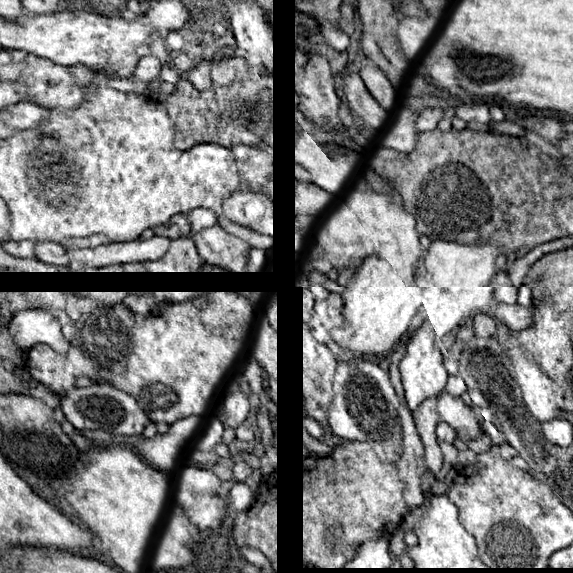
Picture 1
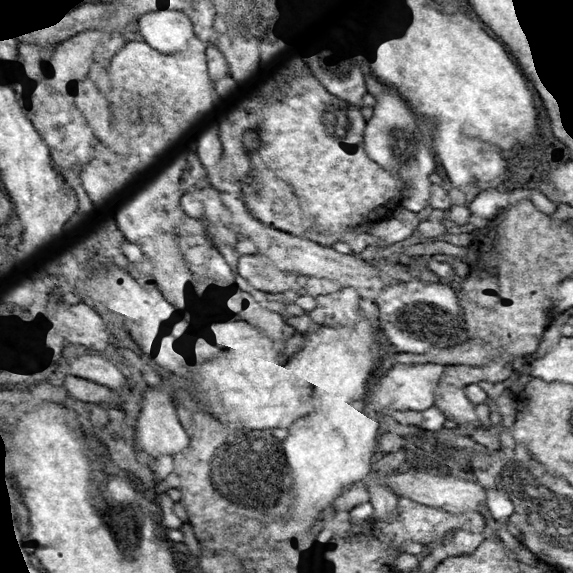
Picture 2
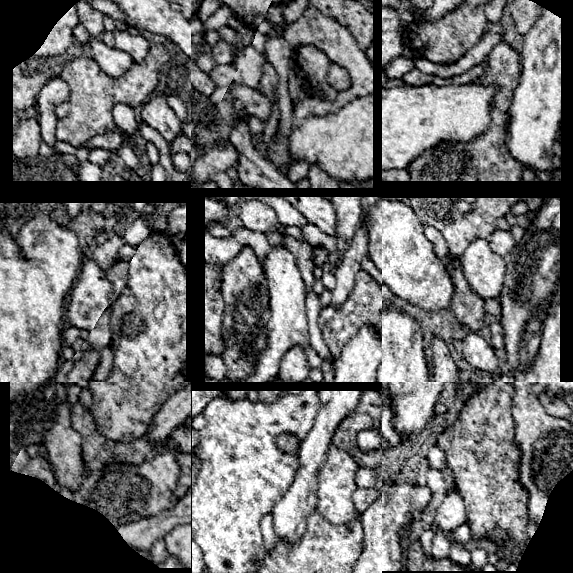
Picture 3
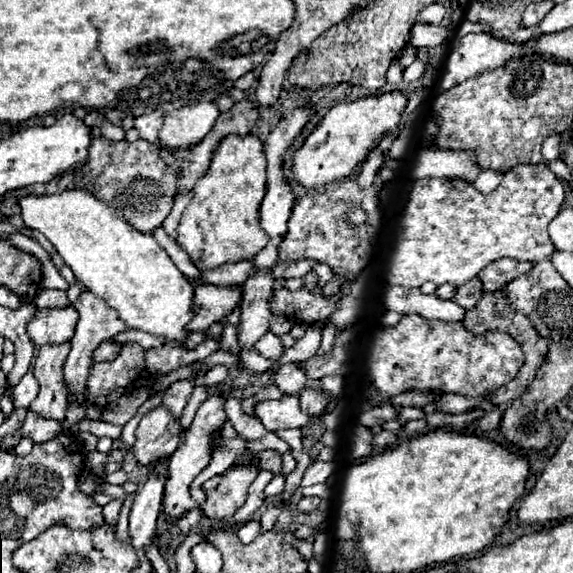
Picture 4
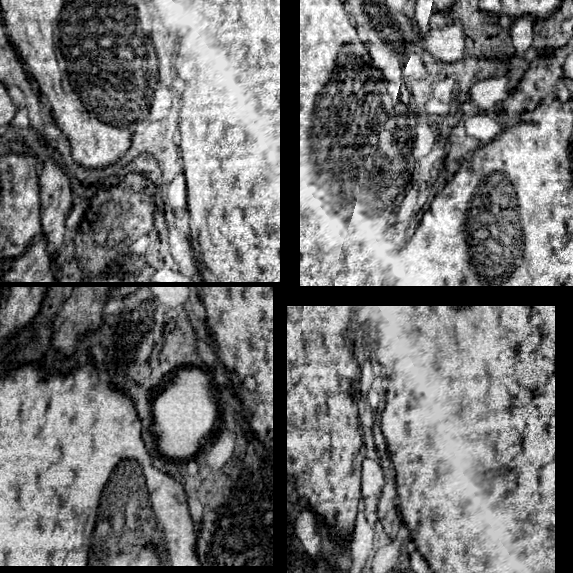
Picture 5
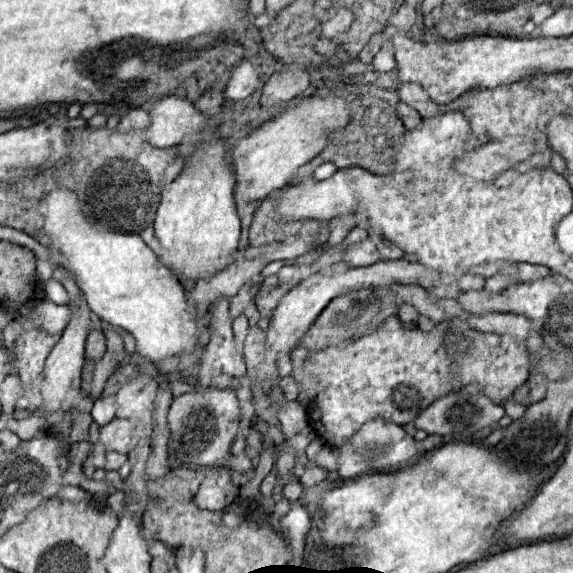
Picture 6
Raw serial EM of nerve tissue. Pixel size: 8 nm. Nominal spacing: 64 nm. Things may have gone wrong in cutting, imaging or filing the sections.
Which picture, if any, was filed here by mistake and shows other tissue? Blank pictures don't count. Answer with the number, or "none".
5

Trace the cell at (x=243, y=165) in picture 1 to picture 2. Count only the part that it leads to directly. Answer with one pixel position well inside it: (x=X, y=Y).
(x=137, y=255)

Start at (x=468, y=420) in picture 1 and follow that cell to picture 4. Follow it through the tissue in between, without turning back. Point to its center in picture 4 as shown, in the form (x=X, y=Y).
(x=159, y=433)

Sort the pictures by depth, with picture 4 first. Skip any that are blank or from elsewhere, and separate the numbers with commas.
4, 3, 6, 2, 1

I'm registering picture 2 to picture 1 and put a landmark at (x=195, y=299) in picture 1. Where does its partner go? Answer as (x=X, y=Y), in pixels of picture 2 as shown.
(x=251, y=179)

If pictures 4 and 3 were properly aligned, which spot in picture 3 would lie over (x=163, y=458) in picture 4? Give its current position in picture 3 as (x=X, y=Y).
(x=205, y=88)

